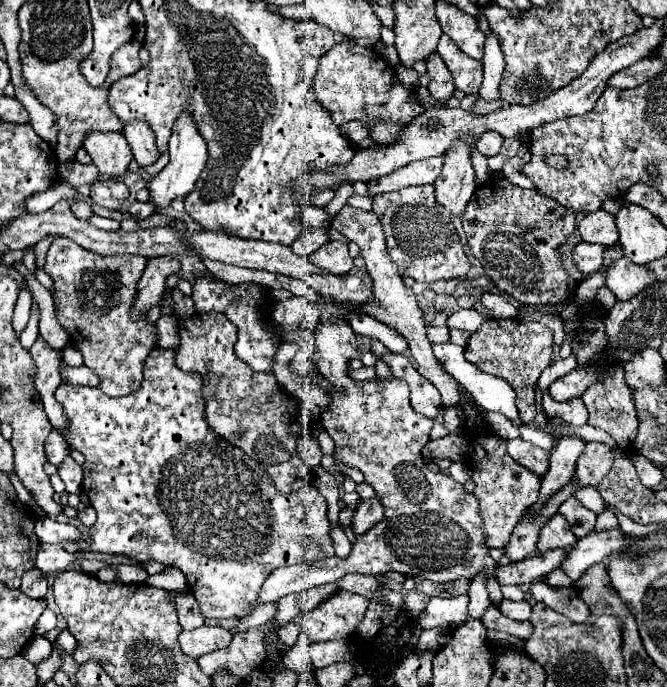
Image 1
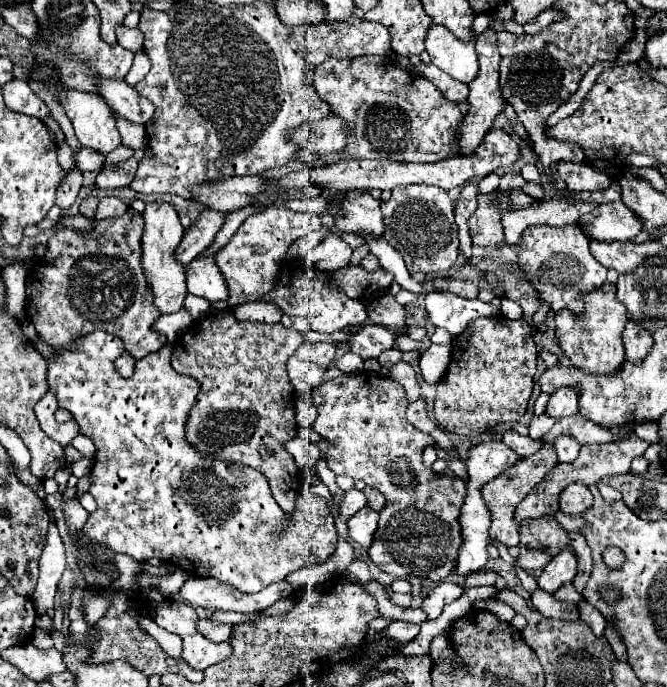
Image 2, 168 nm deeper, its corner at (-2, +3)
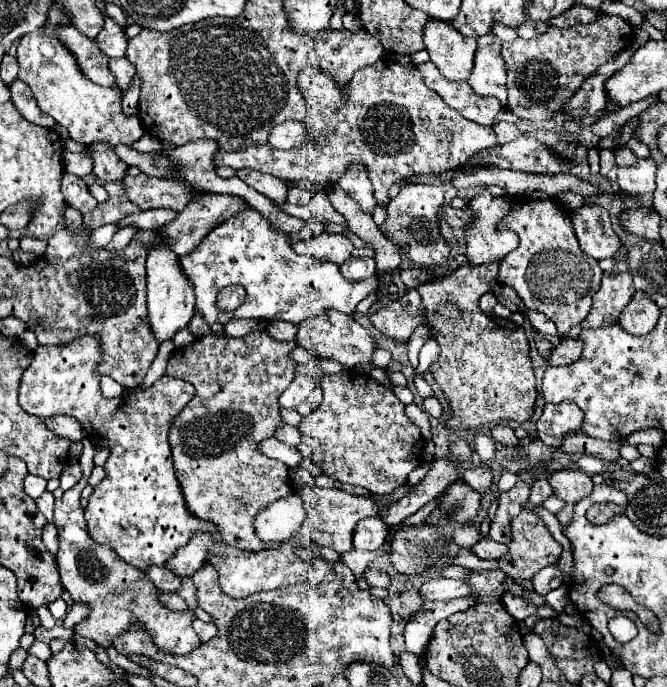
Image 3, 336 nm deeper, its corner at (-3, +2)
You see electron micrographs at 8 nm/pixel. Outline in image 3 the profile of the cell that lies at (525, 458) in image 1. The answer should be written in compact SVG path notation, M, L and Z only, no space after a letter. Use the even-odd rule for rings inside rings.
M504 424L494 426L494 428L492 428L492 438L498 440L500 444L504 444L504 446L514 446L514 448L518 448L518 438L514 436L514 430L512 430L510 426L504 426Z

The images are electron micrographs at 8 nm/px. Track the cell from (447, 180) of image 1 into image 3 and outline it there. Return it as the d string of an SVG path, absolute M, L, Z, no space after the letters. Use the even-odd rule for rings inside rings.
M494 34L478 38L474 70L468 78L468 84L478 96L496 96L500 98L502 108L506 108L506 66L500 56L502 40Z

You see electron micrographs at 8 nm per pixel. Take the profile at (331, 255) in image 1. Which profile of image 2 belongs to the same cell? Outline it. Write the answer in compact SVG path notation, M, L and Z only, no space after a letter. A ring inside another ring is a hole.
M329 233L313 249L313 253L309 255L309 261L319 271L337 271L337 269L349 265L351 253L353 253L351 247L341 237L335 237L335 233Z

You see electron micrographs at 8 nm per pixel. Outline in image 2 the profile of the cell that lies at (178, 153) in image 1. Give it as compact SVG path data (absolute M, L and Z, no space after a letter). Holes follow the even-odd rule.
M149 203L145 213L145 229L143 229L143 255L141 267L147 277L147 285L153 293L153 303L163 313L173 313L183 309L183 301L187 297L185 285L185 267L175 259L175 249L183 237L183 227L177 217L177 211L169 203Z

